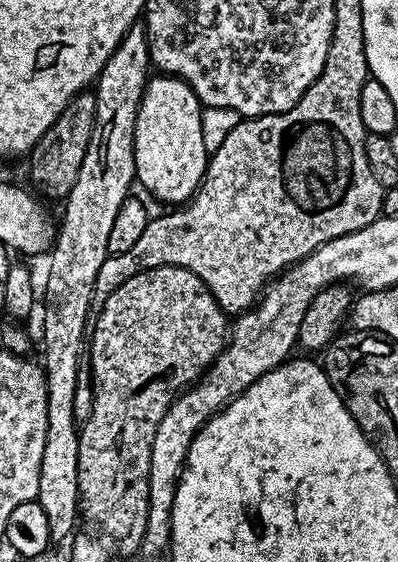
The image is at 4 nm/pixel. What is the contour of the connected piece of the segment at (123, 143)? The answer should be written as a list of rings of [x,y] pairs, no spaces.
[[[138,20],[123,40],[119,40],[115,52],[111,52],[107,64],[103,64],[97,75],[95,128],[87,144],[87,156],[83,156],[83,168],[79,168],[79,180],[75,180],[75,188],[71,188],[68,198],[64,199],[65,215],[61,222],[59,218],[59,229],[47,258],[49,275],[45,278],[45,331],[41,334],[45,341],[43,369],[47,388],[47,436],[43,444],[36,502],[46,513],[49,537],[54,543],[63,541],[65,537],[68,539],[78,529],[77,457],[81,436],[79,419],[75,416],[75,400],[79,397],[77,373],[81,366],[83,370],[83,343],[91,318],[89,305],[95,276],[110,255],[107,239],[111,236],[119,208],[130,197],[129,185],[135,182],[135,124],[150,77],[148,36],[144,21]]]

